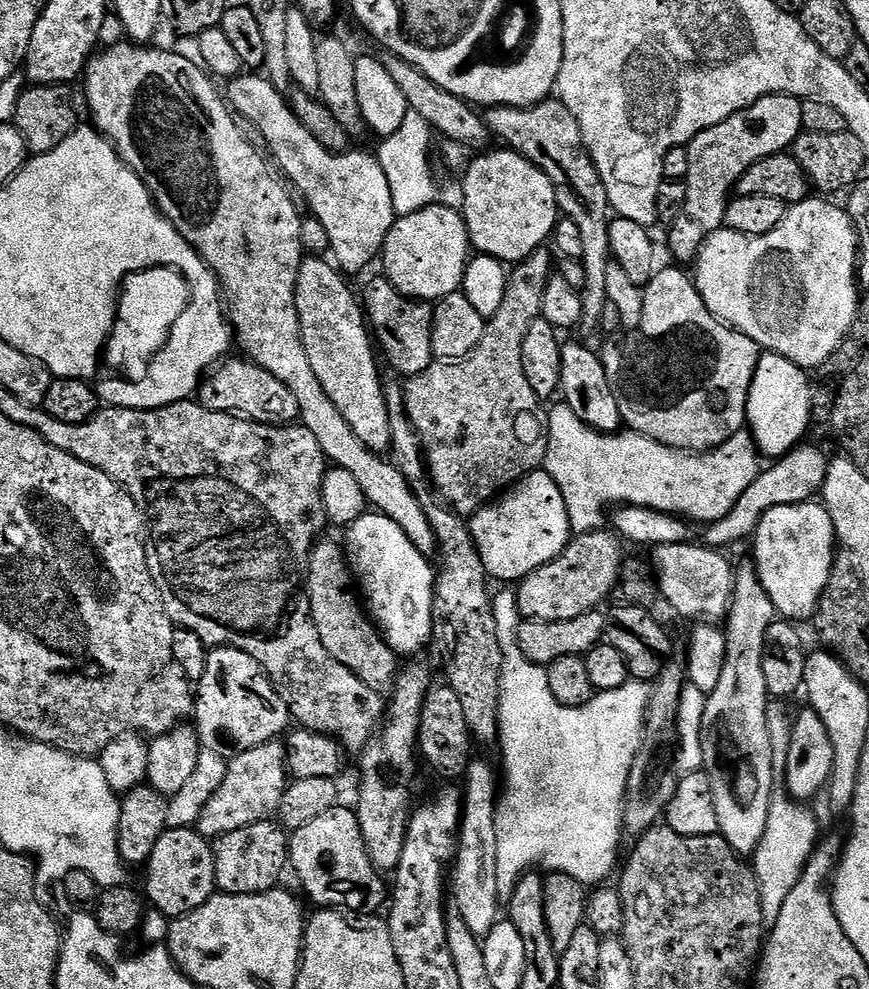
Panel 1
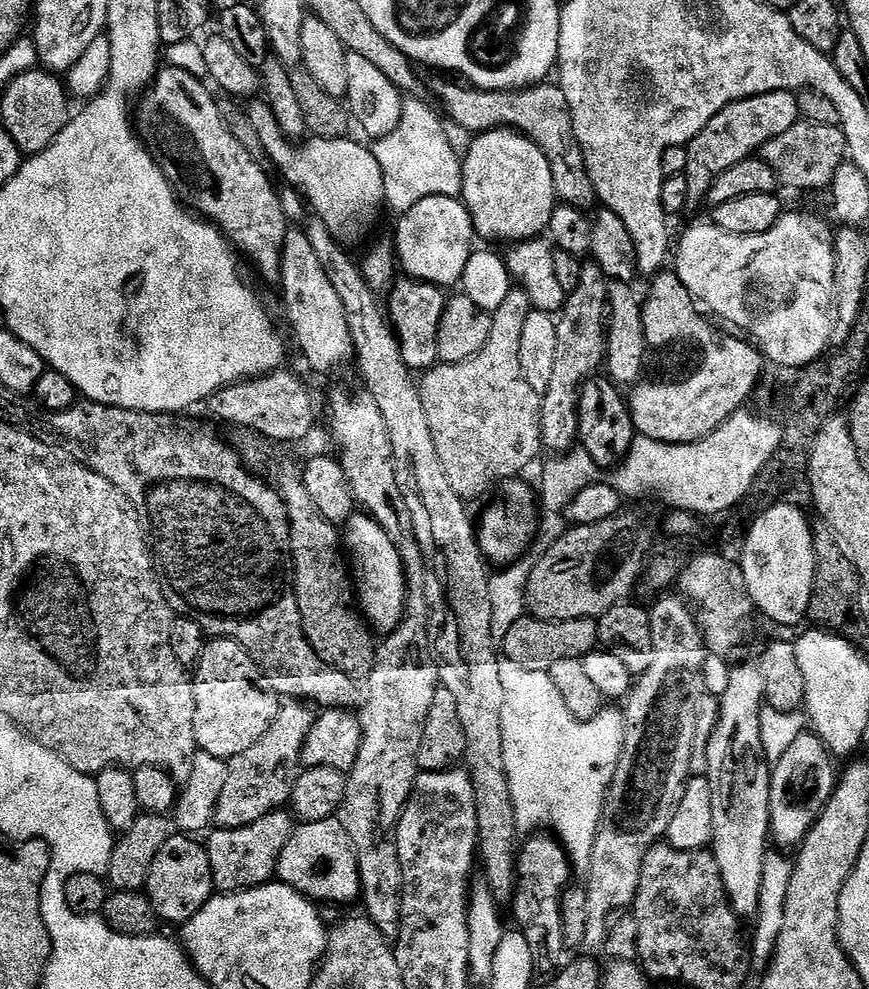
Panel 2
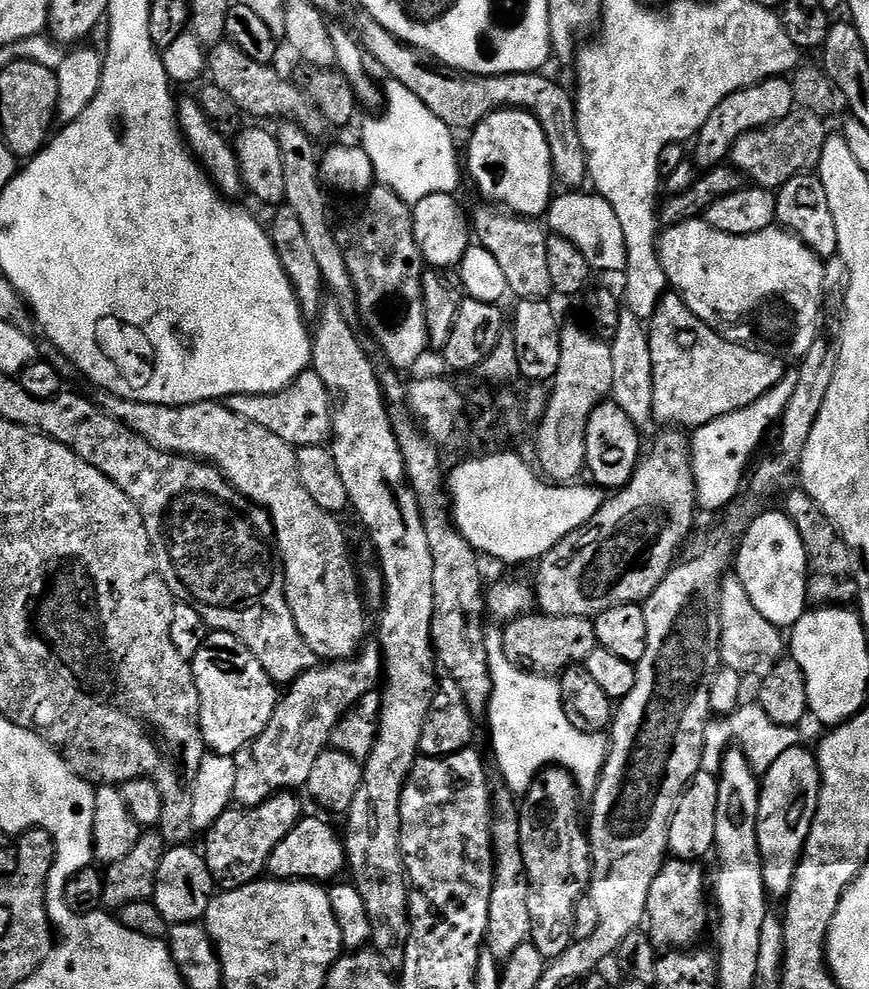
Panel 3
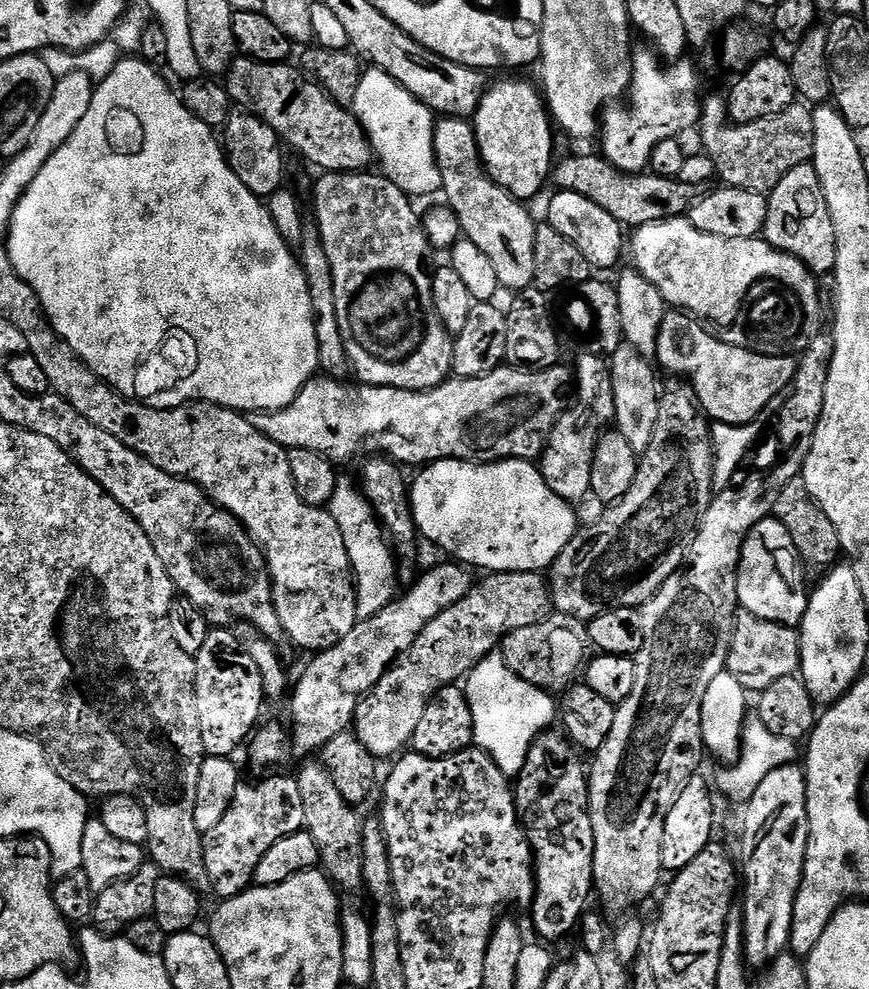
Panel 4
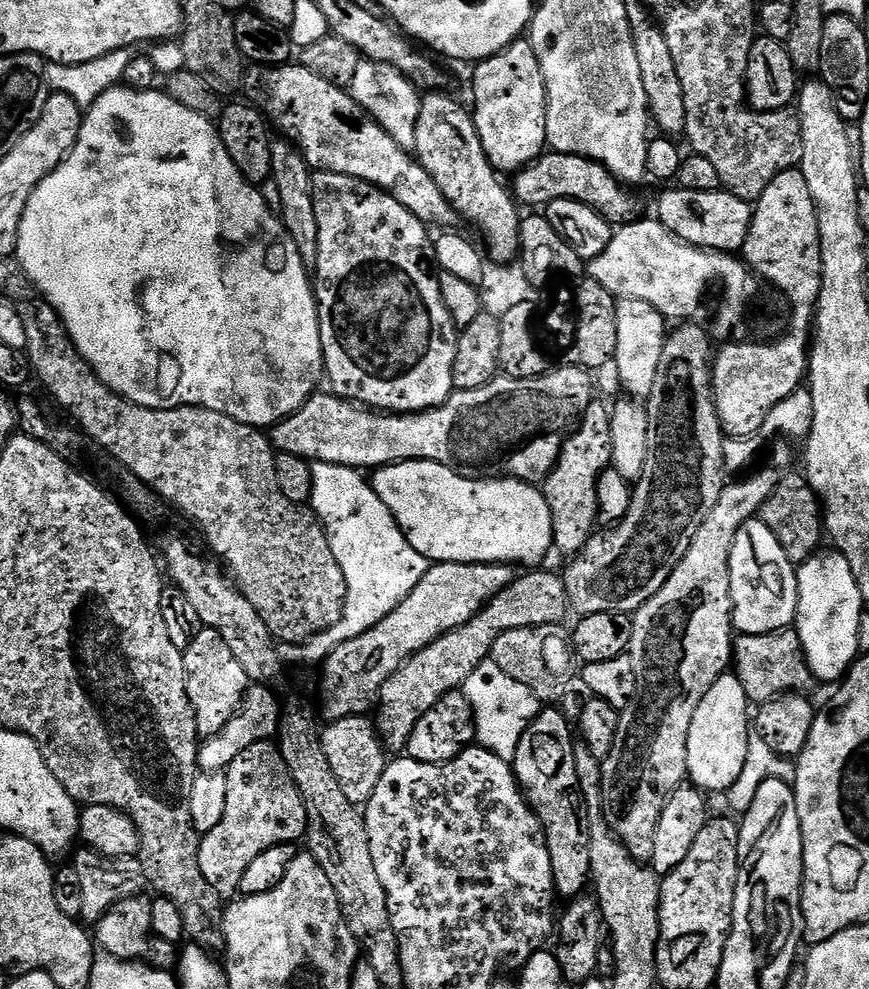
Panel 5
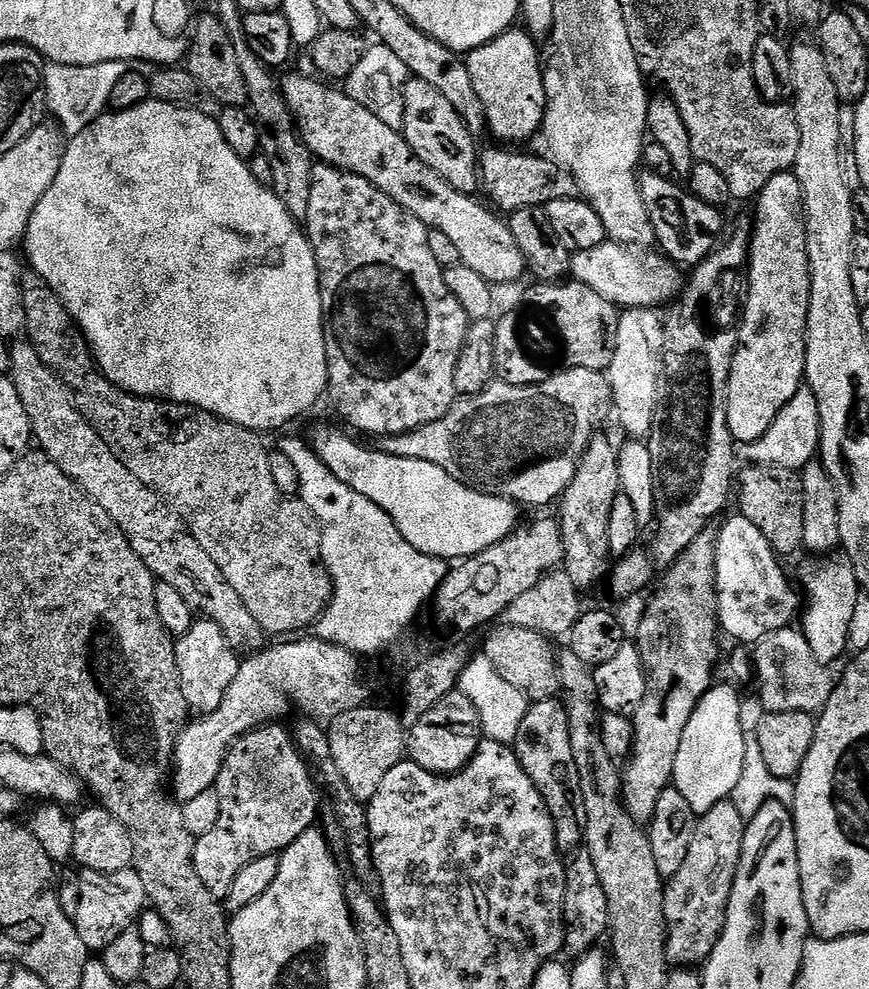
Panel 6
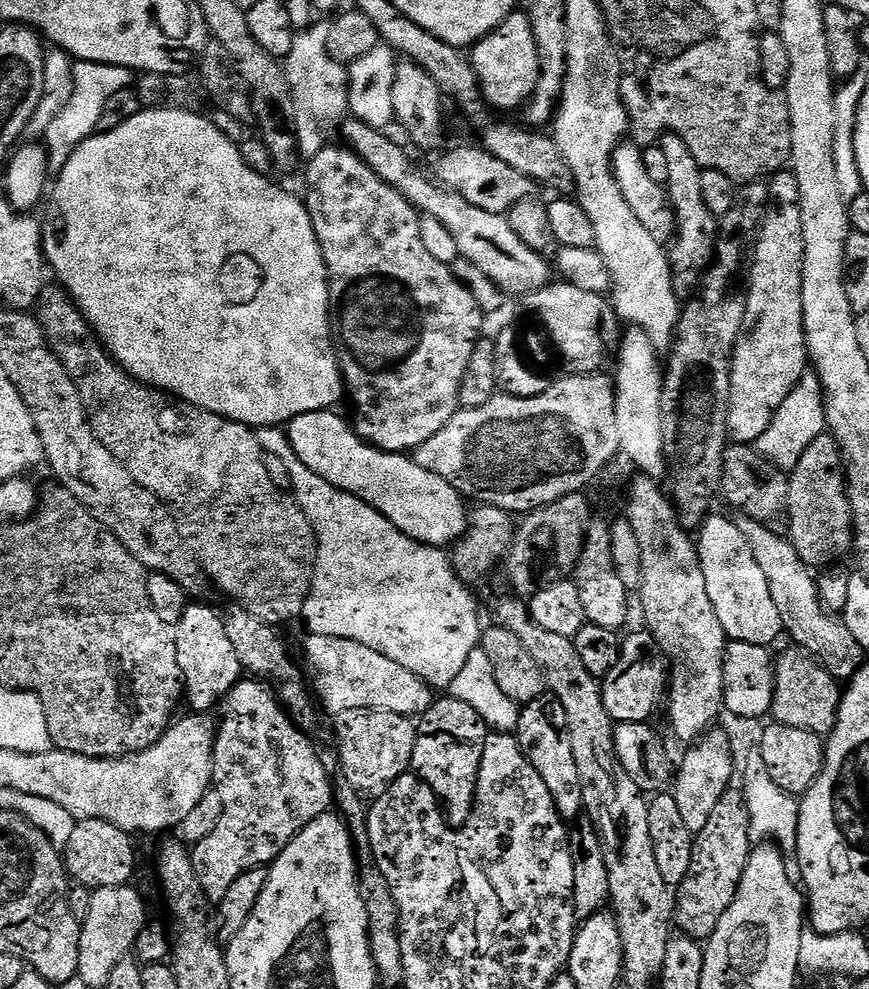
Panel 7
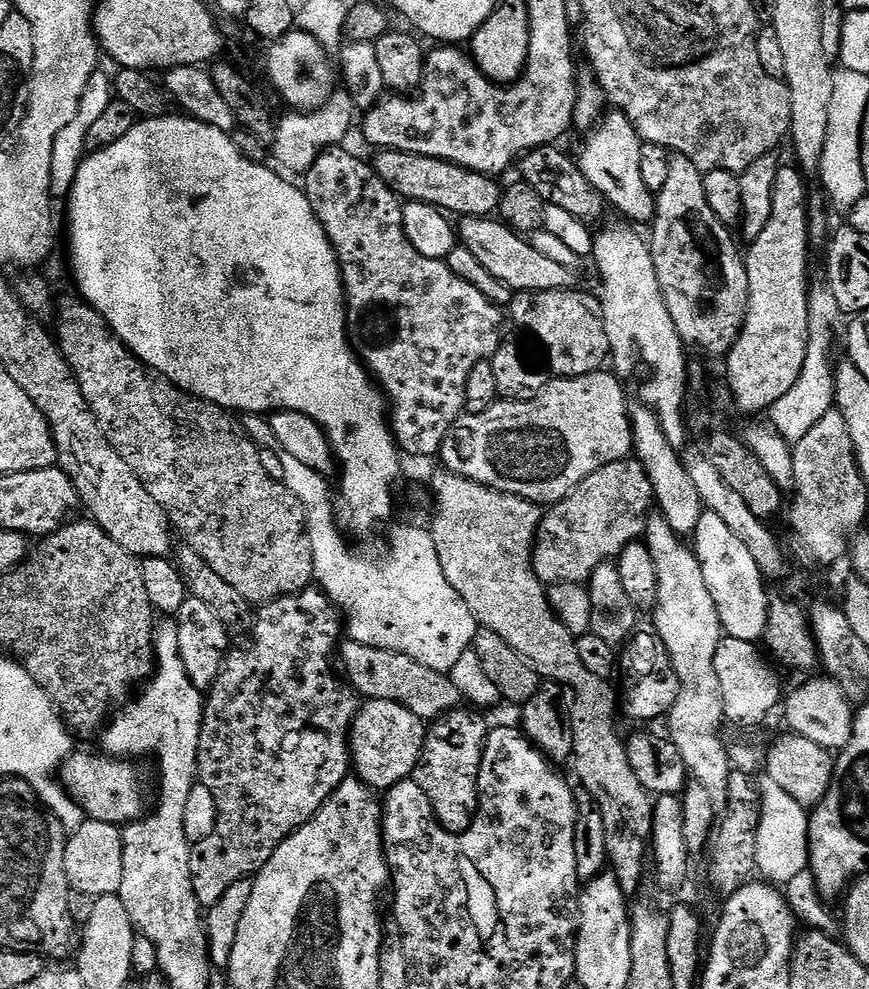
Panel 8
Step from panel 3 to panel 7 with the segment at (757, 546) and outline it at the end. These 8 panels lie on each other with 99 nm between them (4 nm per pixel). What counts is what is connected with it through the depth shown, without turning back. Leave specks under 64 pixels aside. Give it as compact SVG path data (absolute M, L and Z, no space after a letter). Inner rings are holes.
M709 515L698 529L700 565L702 574L706 574L706 594L714 602L714 614L718 614L729 641L772 646L782 636L782 629L778 606L770 598L770 582L766 582L766 574L762 574L762 566L758 566L758 558L754 558L754 550L738 530L735 519L716 515Z

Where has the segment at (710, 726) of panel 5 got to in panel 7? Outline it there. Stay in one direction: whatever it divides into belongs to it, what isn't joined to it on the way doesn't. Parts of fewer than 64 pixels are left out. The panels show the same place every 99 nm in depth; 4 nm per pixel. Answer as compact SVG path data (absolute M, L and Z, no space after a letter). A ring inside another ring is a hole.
M709 731L691 745L692 748L684 756L684 761L679 761L678 771L674 776L674 795L678 802L678 811L686 826L694 834L706 826L710 819L710 810L718 806L718 798L733 783L732 780L732 744L724 732Z

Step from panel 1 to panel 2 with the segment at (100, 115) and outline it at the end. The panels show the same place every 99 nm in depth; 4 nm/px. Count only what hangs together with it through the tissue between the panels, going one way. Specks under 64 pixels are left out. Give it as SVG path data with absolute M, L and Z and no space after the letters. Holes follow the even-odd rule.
M161 67L156 79L139 97L138 128L143 143L176 192L176 199L215 224L233 249L245 261L252 260L266 279L279 281L280 255L290 229L288 219L282 214L277 189L272 189L264 173L265 165L255 160L246 146L226 130L226 122L218 114L217 97L211 91L201 77Z

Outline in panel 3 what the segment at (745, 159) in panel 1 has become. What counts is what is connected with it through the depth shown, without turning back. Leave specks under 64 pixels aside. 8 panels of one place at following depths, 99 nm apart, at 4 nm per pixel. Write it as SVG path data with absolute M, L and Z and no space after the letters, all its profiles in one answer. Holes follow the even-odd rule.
M788 78L764 80L761 84L743 88L722 98L722 102L718 102L718 106L714 106L714 114L710 114L710 118L706 118L706 126L702 126L702 130L694 137L695 163L704 170L723 165L739 136L744 136L748 132L754 131L755 128L770 126L789 116L795 108L792 81Z

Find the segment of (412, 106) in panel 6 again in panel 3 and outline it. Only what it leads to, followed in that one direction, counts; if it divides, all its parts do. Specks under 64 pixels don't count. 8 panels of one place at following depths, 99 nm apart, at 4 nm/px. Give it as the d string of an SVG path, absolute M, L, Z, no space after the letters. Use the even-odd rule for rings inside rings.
M483 206L476 213L471 213L470 228L474 233L475 243L494 256L499 268L503 271L503 277L508 283L508 290L520 300L543 300L552 292L550 282L550 270L546 267L546 246L548 245L549 233L543 227L539 228L539 223L528 218L521 218L509 214L504 210L497 210L492 206Z

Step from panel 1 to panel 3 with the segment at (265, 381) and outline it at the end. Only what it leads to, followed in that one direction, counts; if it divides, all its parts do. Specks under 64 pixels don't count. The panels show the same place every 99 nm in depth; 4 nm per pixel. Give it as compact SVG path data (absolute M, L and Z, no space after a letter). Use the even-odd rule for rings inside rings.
M311 370L303 372L290 386L274 394L234 394L227 397L226 407L238 414L238 418L246 418L246 422L270 430L270 434L278 434L282 442L297 449L327 445L332 434L332 401L322 378Z

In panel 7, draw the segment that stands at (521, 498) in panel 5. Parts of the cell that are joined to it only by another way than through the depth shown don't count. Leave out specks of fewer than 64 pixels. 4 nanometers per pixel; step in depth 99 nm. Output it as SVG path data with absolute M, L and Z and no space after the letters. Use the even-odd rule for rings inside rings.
M339 411L298 414L288 421L286 431L290 444L303 465L336 486L365 500L374 510L409 538L418 543L435 546L452 546L468 531L470 512L464 509L465 497L450 482L422 470L407 455L383 452L367 444L356 433L355 427L339 416Z

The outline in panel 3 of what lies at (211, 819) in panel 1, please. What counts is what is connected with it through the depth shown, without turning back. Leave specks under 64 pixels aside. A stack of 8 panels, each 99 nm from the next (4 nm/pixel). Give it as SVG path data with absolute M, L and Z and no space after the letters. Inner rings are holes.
M368 642L347 660L324 662L292 681L288 692L279 697L274 714L254 743L237 752L234 759L238 775L234 781L233 801L239 807L253 808L279 792L303 789L318 754L329 747L334 726L362 698L381 683L384 661L379 643Z

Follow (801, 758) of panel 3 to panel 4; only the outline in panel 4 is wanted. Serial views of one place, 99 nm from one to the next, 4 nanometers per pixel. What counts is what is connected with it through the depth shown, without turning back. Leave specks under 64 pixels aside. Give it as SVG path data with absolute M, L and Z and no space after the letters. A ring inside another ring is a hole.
M787 764L766 774L743 812L744 837L740 840L738 860L742 865L742 900L744 896L744 959L753 969L764 970L789 951L792 938L794 902L808 845L803 767Z

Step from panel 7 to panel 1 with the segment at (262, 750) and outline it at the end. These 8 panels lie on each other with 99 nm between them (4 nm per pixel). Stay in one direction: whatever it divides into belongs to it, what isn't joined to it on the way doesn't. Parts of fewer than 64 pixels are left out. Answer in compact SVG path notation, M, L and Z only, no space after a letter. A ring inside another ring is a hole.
M271 819L254 822L250 826L242 826L242 830L230 830L230 834L215 837L212 853L217 889L225 896L245 896L272 891L281 883L284 868L286 872L290 864L289 839L289 833Z

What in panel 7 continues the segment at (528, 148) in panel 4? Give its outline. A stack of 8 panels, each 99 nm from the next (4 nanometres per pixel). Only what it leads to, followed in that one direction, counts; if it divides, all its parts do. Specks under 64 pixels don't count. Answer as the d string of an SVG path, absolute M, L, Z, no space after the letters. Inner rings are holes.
M522 10L512 11L493 32L471 45L470 59L485 101L493 109L501 108L504 112L511 108L523 109L535 94L540 81L540 51L530 18Z

